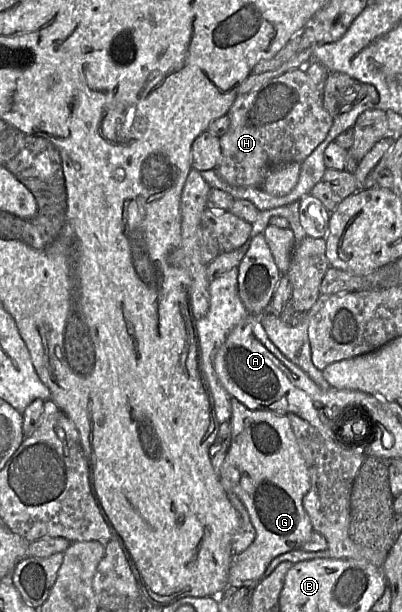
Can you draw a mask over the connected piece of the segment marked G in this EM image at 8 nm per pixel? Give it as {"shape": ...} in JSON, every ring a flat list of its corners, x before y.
{"shape":[[232,397,231,409,231,443,219,477,224,490,234,493,243,503,256,536,248,548,234,556,228,586,254,589,266,577,265,570,275,557,300,549,313,533,303,508,310,476,287,416,250,410]]}

